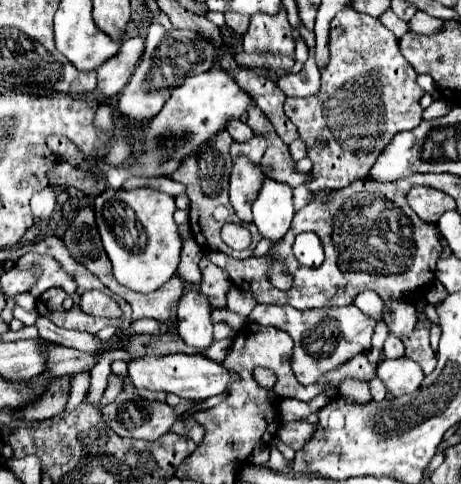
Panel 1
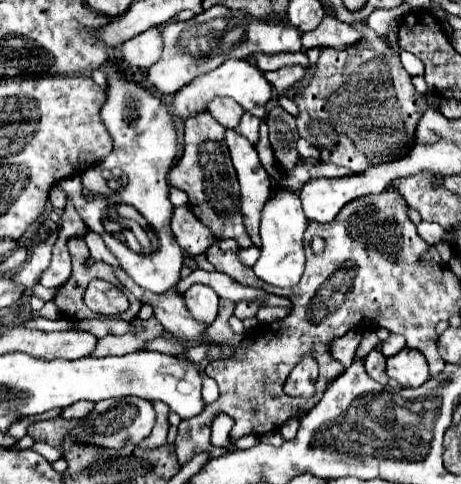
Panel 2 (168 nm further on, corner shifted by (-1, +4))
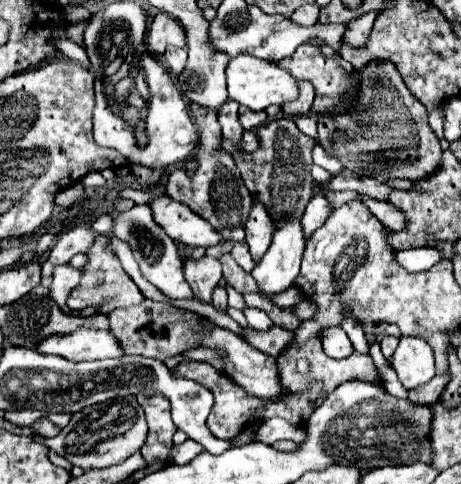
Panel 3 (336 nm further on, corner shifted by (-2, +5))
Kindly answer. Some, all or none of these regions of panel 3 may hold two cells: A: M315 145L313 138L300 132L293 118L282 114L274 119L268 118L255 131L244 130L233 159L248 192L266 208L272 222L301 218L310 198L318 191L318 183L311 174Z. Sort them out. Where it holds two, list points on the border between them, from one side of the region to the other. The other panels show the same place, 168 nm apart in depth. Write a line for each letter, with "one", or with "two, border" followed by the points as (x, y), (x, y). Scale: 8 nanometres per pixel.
A: two, border (255, 131), (258, 141), (255, 150), (245, 153), (236, 150)

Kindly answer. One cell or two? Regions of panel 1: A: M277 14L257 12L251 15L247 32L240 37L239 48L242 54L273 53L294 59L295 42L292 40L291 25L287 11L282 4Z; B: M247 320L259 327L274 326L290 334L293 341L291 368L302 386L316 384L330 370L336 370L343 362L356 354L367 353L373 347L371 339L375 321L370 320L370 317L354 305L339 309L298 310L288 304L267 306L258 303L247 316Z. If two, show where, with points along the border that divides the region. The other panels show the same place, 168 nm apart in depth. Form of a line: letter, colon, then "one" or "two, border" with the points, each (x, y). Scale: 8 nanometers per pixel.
A: one
B: one

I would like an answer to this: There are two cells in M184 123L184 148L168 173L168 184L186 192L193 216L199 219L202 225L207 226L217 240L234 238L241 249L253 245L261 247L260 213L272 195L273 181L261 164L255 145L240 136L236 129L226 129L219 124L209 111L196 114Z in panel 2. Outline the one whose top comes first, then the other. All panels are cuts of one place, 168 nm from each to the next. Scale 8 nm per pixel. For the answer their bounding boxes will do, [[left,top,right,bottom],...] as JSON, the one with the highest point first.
[[168,111,254,249],[225,129,273,247]]

